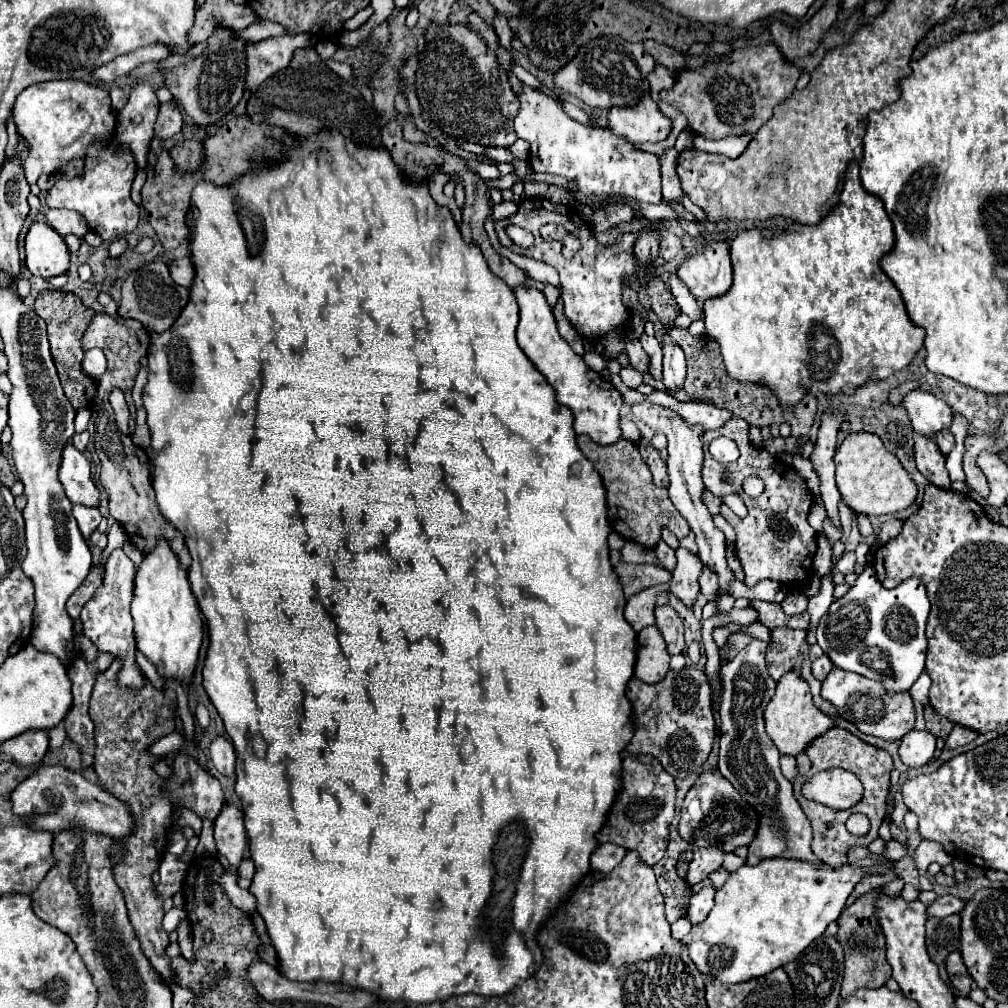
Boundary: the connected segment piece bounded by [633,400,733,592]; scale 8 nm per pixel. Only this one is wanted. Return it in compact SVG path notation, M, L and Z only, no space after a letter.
M647 400L635 404L633 406L633 414L641 422L645 422L649 428L665 432L665 436L669 440L669 446L667 446L667 450L669 450L669 458L667 458L669 498L671 498L673 506L679 510L679 514L689 522L691 530L695 532L695 540L697 540L697 546L699 546L699 558L701 558L701 562L707 564L709 568L715 568L715 572L719 576L719 588L723 588L723 592L725 592L727 584L733 582L733 574L731 574L731 570L727 568L727 562L725 562L725 536L713 524L713 518L711 518L709 510L701 502L701 492L705 490L705 486L701 482L703 432L705 432L705 428L691 428L675 410L659 406L659 404L651 404Z

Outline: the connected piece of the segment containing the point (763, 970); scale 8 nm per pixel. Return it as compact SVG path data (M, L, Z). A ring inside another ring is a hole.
M783 858L763 860L755 866L743 864L743 868L731 872L727 882L721 888L717 888L715 906L703 920L703 924L693 926L691 932L685 938L681 938L681 942L687 946L687 952L701 974L709 974L725 984L739 984L751 978L759 978L795 960L795 956L799 956L815 938L819 938L825 932L825 928L841 916L849 894L863 876L885 872L885 864L871 866L869 872L865 872L853 866L831 868L827 864L807 864L803 860Z

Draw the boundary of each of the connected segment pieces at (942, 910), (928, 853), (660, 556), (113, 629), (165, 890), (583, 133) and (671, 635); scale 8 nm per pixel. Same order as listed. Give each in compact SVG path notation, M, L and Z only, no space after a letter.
M941 896L941 898L933 900L933 902L927 906L927 916L945 918L945 916L951 916L951 914L961 912L963 906L965 906L965 902L959 900L959 898L955 898L955 896Z
M923 840L923 842L917 846L913 858L915 858L915 864L917 864L919 871L920 889L927 891L933 888L932 883L923 882L927 881L927 866L929 866L931 862L939 862L941 866L951 864L951 856L943 850L943 846L941 846L941 844L935 844L935 842L927 842L927 840Z
M661 540L659 544L657 544L657 548L655 548L655 554L657 554L657 560L659 560L659 564L665 568L665 570L669 570L669 572L673 572L673 568L675 568L675 552Z
M121 548L113 550L107 558L107 564L105 564L103 586L83 606L81 622L83 622L83 634L97 646L99 652L111 652L115 658L123 660L123 668L117 672L117 684L121 688L139 690L139 688L143 688L147 678L141 676L141 670L135 662L133 618L129 612L129 604L133 598L133 578L135 578L135 564L125 556L125 552Z
M167 852L163 856L159 868L161 868L161 884L157 884L157 892L161 898L173 896L183 886L183 880L187 874L187 862L183 862L177 856Z
M523 84L523 90L515 94L521 108L513 120L513 128L519 138L529 142L529 162L533 172L559 174L573 180L579 188L577 200L599 208L607 200L603 194L615 192L641 202L659 204L661 202L661 172L655 154L635 150L627 140L611 134L607 128L589 128L573 118L569 118L561 102L543 92L531 90Z
M655 606L655 626L659 628L661 636L667 642L669 654L683 654L685 640L683 640L683 624L677 612L671 606Z

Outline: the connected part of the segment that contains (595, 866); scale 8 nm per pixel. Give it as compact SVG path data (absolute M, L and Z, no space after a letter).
M601 844L591 854L591 870L611 872L611 868L615 868L625 854L627 854L625 848L621 850L621 848L615 848L615 844Z

